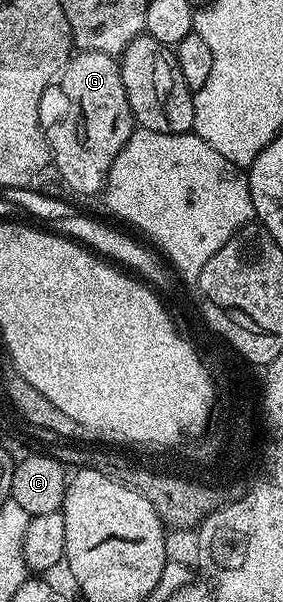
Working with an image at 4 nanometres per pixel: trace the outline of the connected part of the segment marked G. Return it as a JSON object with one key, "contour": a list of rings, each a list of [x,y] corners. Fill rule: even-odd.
{"contour":[[[76,51],[63,65],[62,80],[68,114],[49,128],[49,156],[53,168],[55,164],[60,178],[73,191],[83,196],[96,195],[102,193],[107,172],[137,127],[121,82],[119,61],[104,52]]]}

